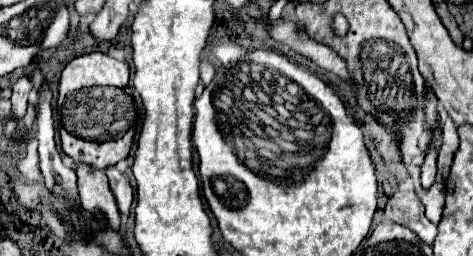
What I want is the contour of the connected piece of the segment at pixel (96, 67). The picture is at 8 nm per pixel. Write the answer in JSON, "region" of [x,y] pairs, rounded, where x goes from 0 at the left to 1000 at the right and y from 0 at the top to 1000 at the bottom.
{"region":[[[214,203],[175,211],[150,234],[129,289],[121,406],[129,453],[129,578],[159,641],[188,641],[222,664],[273,609],[290,430],[273,359],[268,242],[239,234]]]}

